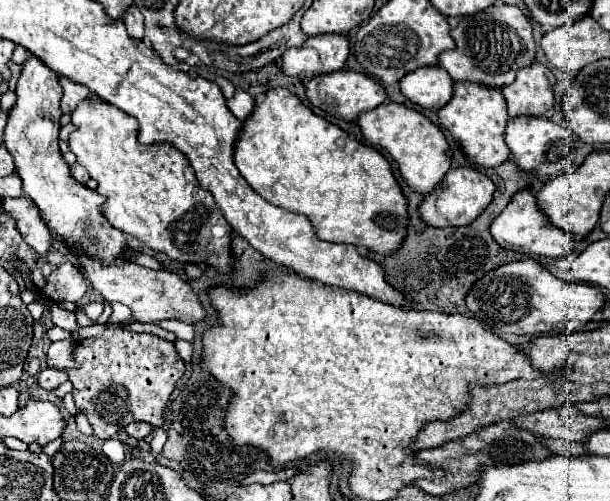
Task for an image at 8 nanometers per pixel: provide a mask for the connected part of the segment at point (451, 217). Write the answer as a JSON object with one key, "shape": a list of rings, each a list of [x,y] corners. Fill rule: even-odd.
{"shape":[[[459,166],[453,168],[445,174],[443,182],[425,196],[425,200],[419,206],[419,216],[425,224],[435,226],[435,228],[447,228],[447,226],[467,226],[471,224],[491,202],[495,192],[495,186],[491,178],[487,178],[483,172],[477,172],[475,168],[469,166]],[[439,202],[439,206],[437,206]]]}

